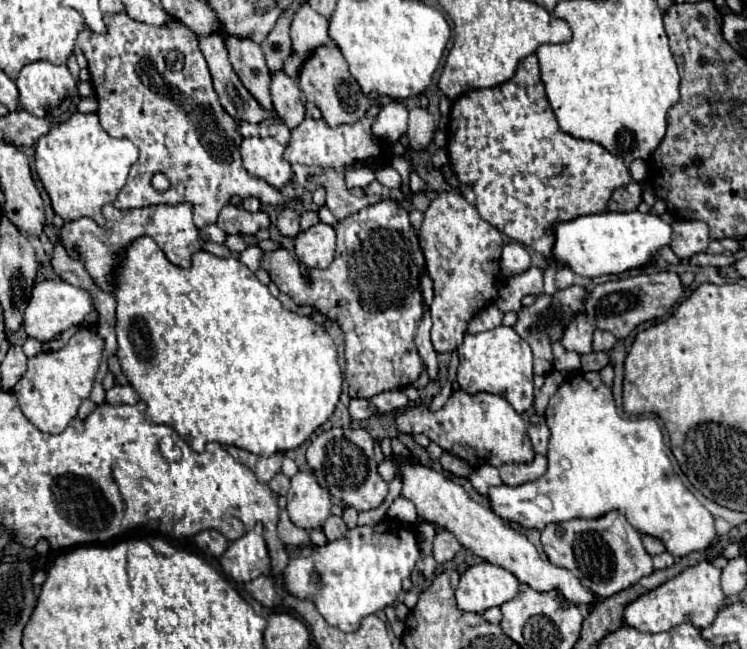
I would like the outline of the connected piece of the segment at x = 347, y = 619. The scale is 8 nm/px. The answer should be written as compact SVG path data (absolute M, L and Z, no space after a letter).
M387 518L375 526L347 528L343 538L323 546L295 546L283 570L283 582L295 598L311 600L327 624L343 632L355 632L363 618L395 604L401 594L401 582L411 576L419 554L415 532Z

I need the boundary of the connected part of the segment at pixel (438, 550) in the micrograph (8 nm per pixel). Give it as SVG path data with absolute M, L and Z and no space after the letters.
M439 528L437 530L437 536L433 540L433 558L443 564L447 560L453 560L453 556L461 550L461 544L459 540L449 532L449 530L443 530Z

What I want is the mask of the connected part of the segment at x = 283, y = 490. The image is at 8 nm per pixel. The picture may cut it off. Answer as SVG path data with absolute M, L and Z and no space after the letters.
M283 472L275 474L275 478L269 480L269 488L271 488L273 492L277 492L279 496L285 496L285 494L289 492L289 478L287 478Z

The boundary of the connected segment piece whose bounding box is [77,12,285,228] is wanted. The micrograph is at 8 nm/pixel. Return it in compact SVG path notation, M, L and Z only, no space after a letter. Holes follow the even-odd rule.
M125 12L123 14L105 14L103 16L107 30L103 34L95 34L87 26L77 36L77 46L83 50L89 62L91 84L99 102L97 116L107 134L115 138L127 138L139 148L139 160L131 166L127 184L117 194L113 206L127 208L143 208L151 204L193 204L193 220L197 228L217 222L217 214L223 206L229 204L233 196L253 196L265 206L283 204L283 196L277 188L269 186L265 180L251 178L239 156L239 146L243 136L237 132L237 122L231 118L223 106L211 84L211 74L205 64L205 58L197 46L197 36L183 26L179 20L171 18L167 26L147 26L145 22L135 22ZM161 172L169 178L171 186L163 192L151 186L151 178Z

